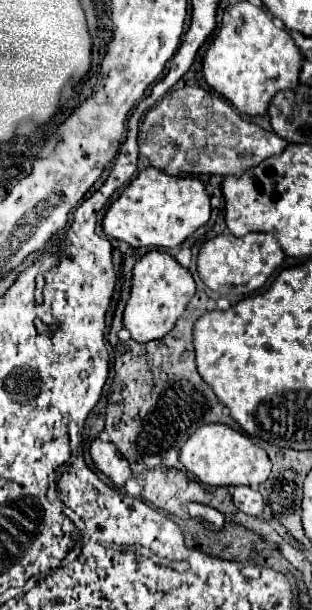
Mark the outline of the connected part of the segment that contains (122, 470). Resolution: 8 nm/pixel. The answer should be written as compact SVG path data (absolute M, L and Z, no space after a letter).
M96 439L90 447L90 455L92 455L96 467L102 473L106 473L118 489L122 489L124 483L132 477L132 469L130 469L128 459L120 455L120 451L116 449L114 443L110 443L110 441L104 443L102 439Z

